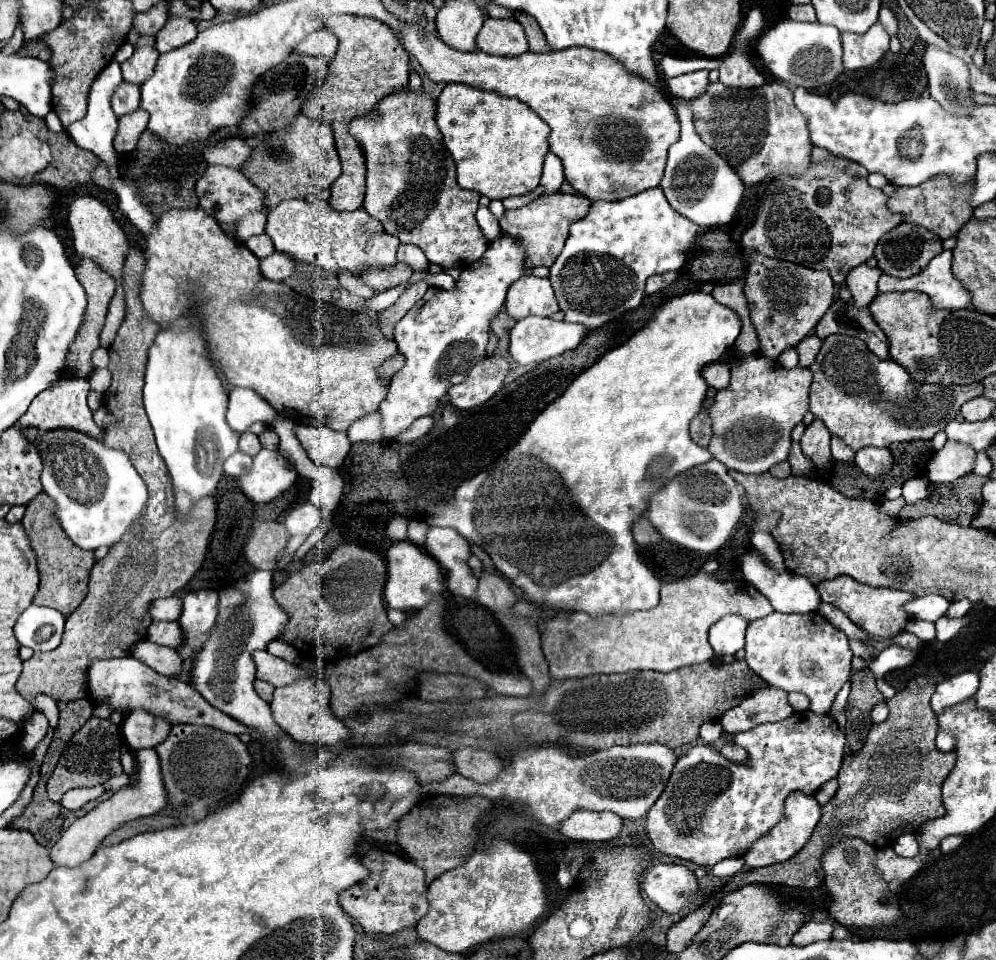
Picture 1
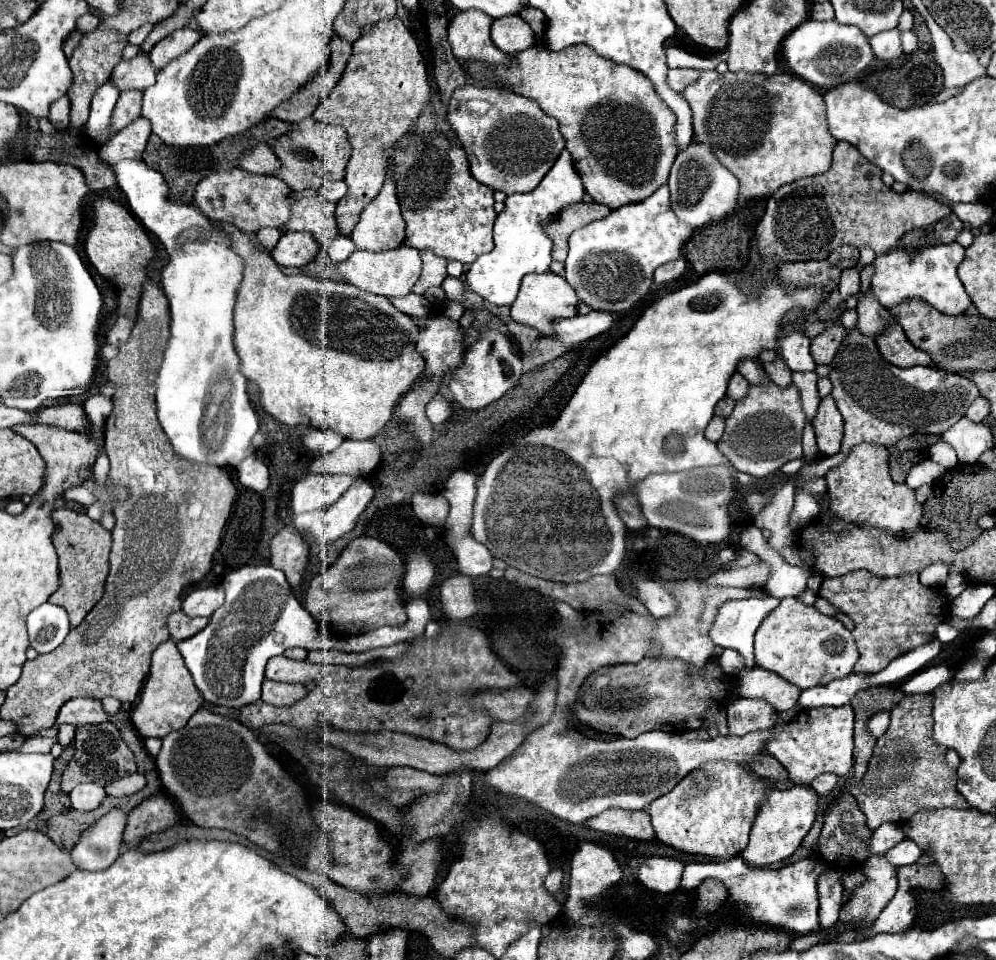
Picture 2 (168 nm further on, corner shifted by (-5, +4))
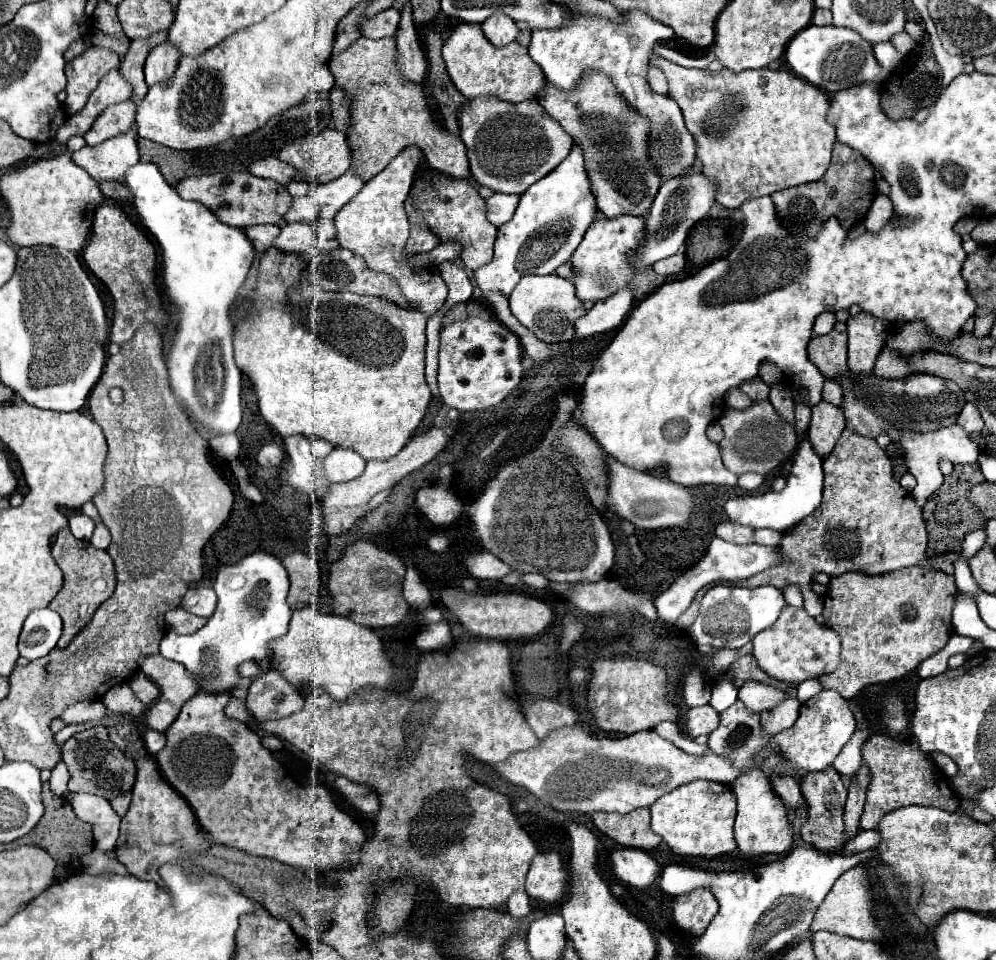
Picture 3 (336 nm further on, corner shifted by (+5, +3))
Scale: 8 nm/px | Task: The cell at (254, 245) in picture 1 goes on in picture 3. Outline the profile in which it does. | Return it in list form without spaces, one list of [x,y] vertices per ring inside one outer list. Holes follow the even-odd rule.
[[[261,224],[261,226],[247,228],[247,236],[253,242],[253,248],[257,252],[269,250],[273,246],[275,238],[279,236],[279,232],[281,232],[281,228],[279,226],[273,226],[273,224]]]

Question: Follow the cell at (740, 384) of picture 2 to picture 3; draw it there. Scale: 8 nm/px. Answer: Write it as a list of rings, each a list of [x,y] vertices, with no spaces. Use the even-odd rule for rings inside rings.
[[[739,388],[729,390],[727,396],[725,396],[725,402],[727,402],[731,408],[737,408],[737,410],[745,410],[747,406],[753,404],[753,400],[751,400],[745,392],[741,392]]]

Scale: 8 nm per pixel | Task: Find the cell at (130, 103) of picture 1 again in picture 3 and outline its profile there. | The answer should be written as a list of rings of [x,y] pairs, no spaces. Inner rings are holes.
[[[133,100],[109,106],[95,120],[91,130],[83,136],[87,146],[95,146],[95,144],[99,144],[103,140],[109,140],[109,138],[115,138],[119,134],[129,132],[133,128],[133,124],[135,124],[135,110],[137,110],[137,106],[135,106]]]

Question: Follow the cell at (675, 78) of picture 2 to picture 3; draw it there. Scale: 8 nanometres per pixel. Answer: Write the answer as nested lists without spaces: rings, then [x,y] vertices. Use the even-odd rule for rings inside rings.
[[[655,66],[649,68],[649,72],[647,72],[647,82],[649,82],[649,86],[653,88],[653,92],[657,92],[657,94],[667,94],[667,80],[665,80],[665,76],[663,76],[663,72],[661,72],[659,68],[655,68]]]

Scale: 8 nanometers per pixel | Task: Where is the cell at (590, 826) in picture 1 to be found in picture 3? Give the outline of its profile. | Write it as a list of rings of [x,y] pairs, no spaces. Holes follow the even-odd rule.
[[[639,808],[629,814],[593,814],[593,824],[599,832],[607,834],[621,846],[635,846],[641,850],[653,850],[661,844],[659,836],[651,830],[651,810]]]

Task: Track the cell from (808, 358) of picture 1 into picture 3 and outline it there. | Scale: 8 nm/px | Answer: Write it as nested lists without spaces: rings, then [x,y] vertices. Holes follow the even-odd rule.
[[[831,330],[809,342],[809,360],[825,378],[837,378],[847,370],[847,334]]]

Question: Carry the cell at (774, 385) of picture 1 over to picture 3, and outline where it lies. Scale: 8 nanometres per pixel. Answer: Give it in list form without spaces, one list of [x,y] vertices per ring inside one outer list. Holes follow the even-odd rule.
[[[759,402],[747,410],[727,408],[725,414],[719,418],[719,424],[725,430],[725,438],[719,442],[723,464],[737,476],[745,472],[767,474],[779,464],[783,464],[787,458],[791,458],[793,452],[797,450],[795,428],[775,412],[771,402]],[[773,442],[775,442],[775,452],[773,452]]]

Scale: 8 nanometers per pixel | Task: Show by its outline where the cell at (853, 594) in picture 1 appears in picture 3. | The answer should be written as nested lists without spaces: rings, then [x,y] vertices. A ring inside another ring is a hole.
[[[923,566],[877,576],[863,572],[833,576],[823,598],[823,618],[825,626],[833,628],[841,638],[841,662],[835,672],[819,676],[819,684],[837,690],[849,700],[863,686],[885,684],[913,672],[919,662],[939,652],[953,636],[951,612],[959,596],[975,598],[959,592],[953,576]]]

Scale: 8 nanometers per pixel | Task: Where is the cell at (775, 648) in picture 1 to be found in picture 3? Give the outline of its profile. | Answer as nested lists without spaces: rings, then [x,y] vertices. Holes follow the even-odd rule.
[[[787,606],[771,628],[759,632],[753,638],[753,656],[757,658],[763,672],[767,672],[775,680],[793,684],[833,672],[839,664],[839,652],[841,642],[837,632],[823,624],[817,624],[815,618],[811,618],[803,608],[795,606]]]

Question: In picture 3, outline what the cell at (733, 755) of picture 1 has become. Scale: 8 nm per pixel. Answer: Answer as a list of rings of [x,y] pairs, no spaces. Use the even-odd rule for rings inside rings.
[[[773,774],[771,782],[773,782],[773,790],[785,802],[785,806],[789,806],[789,808],[807,808],[807,802],[805,802],[805,798],[801,794],[799,782],[793,776]]]

